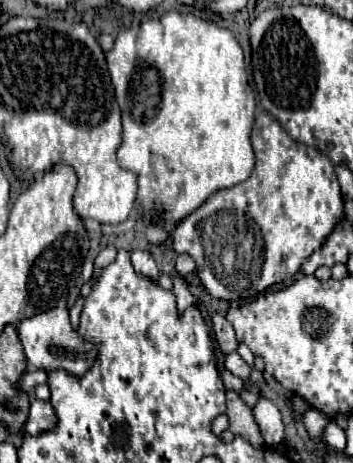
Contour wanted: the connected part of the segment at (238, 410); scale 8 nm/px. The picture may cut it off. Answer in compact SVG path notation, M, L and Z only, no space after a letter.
M227 391L227 417L229 417L229 429L235 435L241 435L243 439L247 439L253 447L263 447L265 441L261 437L261 431L253 419L253 411L251 407L247 407L237 391Z

